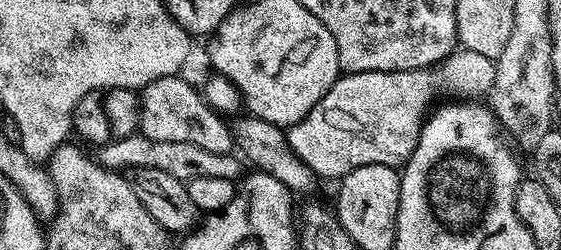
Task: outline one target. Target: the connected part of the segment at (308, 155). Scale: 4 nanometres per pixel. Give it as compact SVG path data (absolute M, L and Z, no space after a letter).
M429 68L410 72L351 72L338 75L337 81L297 124L289 125L289 149L306 164L314 177L340 178L359 166L391 166L400 169L417 145L429 99L433 96L433 76Z

